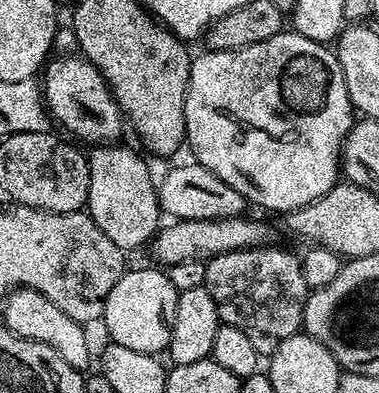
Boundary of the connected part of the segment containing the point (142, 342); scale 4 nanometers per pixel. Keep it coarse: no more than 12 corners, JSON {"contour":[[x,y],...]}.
{"contour":[[160,267],[126,270],[105,299],[108,339],[161,354],[177,291]]}

